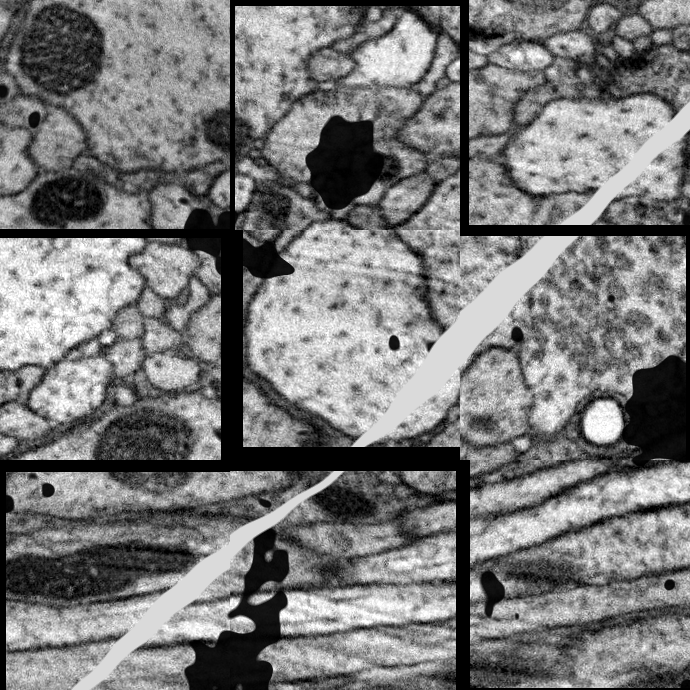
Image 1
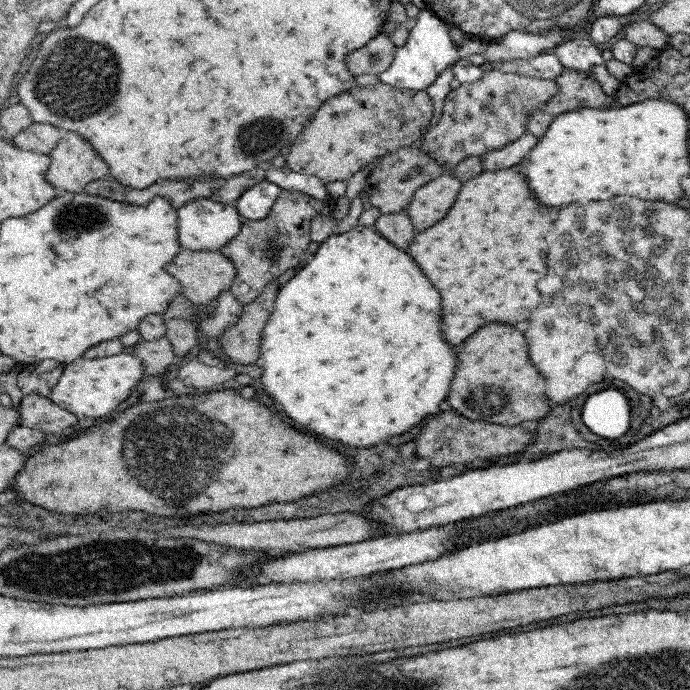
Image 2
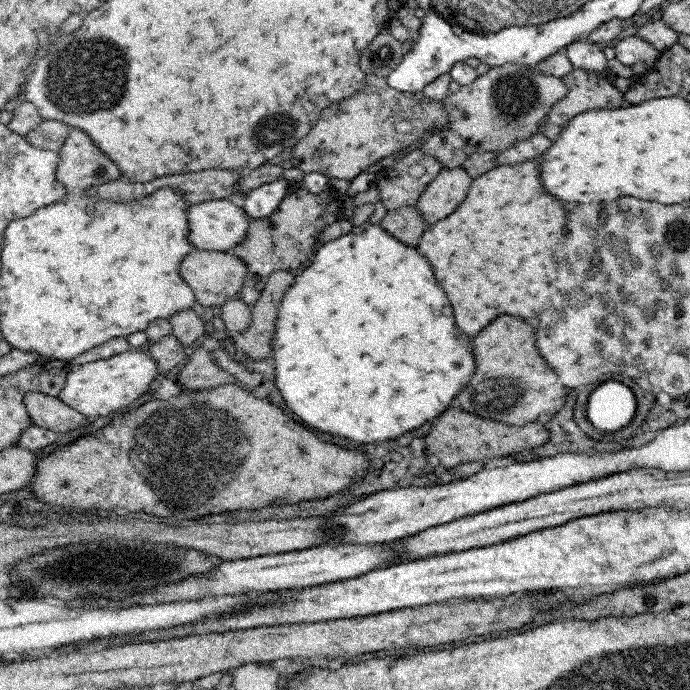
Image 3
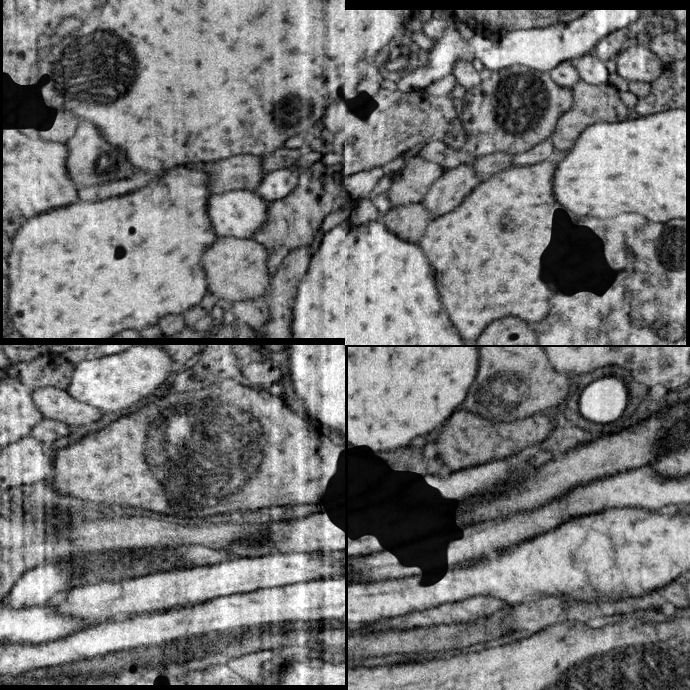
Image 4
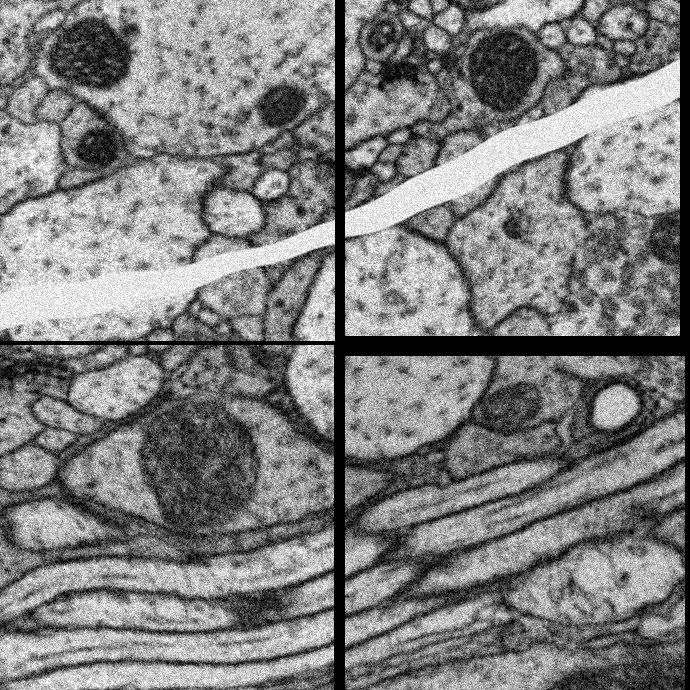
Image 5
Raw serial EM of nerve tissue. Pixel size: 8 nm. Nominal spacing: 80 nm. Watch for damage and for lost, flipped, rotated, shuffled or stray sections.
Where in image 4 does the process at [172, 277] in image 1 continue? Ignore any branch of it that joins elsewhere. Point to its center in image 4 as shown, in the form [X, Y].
[237, 268]

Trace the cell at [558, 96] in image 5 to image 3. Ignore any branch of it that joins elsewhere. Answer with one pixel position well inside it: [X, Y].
[586, 91]

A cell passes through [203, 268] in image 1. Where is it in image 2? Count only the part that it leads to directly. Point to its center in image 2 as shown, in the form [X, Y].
[267, 249]

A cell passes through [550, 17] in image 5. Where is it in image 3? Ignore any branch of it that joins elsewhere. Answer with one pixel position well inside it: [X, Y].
[439, 48]

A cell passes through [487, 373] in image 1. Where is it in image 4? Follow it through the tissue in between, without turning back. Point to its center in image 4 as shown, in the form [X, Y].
[514, 382]

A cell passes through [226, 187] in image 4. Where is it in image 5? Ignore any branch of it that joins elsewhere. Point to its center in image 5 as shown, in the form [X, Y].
[246, 169]

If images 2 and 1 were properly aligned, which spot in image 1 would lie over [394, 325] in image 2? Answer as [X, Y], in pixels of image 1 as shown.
[391, 296]

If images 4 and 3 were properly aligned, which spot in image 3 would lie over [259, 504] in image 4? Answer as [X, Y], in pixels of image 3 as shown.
[257, 503]

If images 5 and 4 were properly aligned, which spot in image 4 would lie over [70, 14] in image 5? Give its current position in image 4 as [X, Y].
[84, 28]

